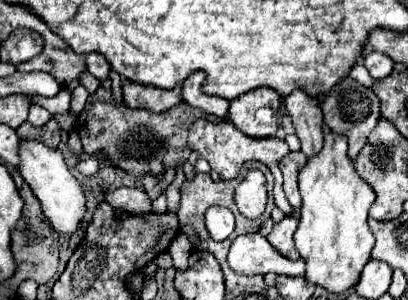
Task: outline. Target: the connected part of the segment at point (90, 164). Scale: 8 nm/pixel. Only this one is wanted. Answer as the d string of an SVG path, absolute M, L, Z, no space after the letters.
M88 156L88 158L84 158L84 160L80 160L78 164L76 164L76 168L78 168L78 172L80 174L84 174L84 176L94 176L94 174L98 174L98 170L100 170L100 158L98 156Z

